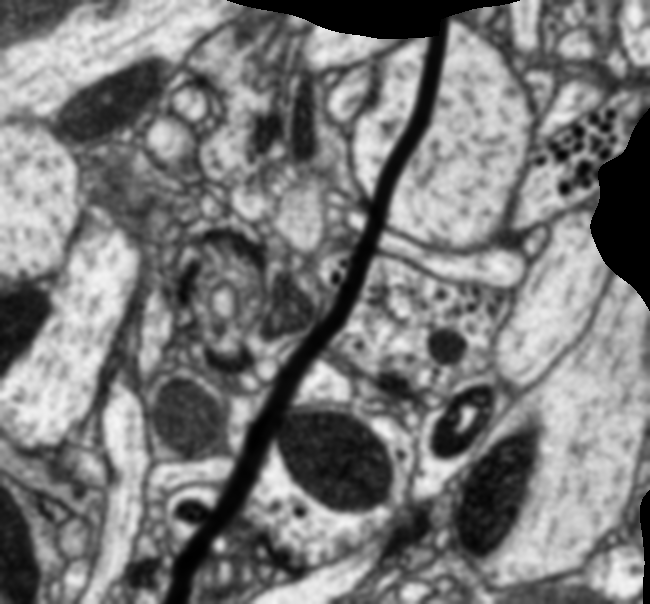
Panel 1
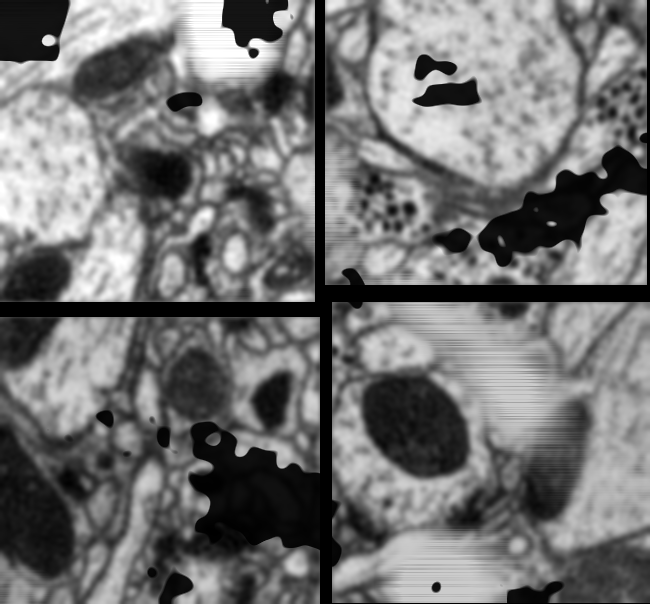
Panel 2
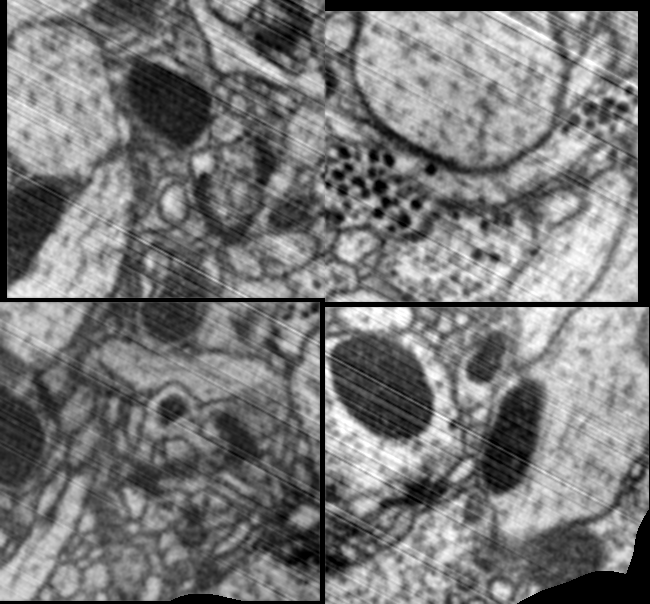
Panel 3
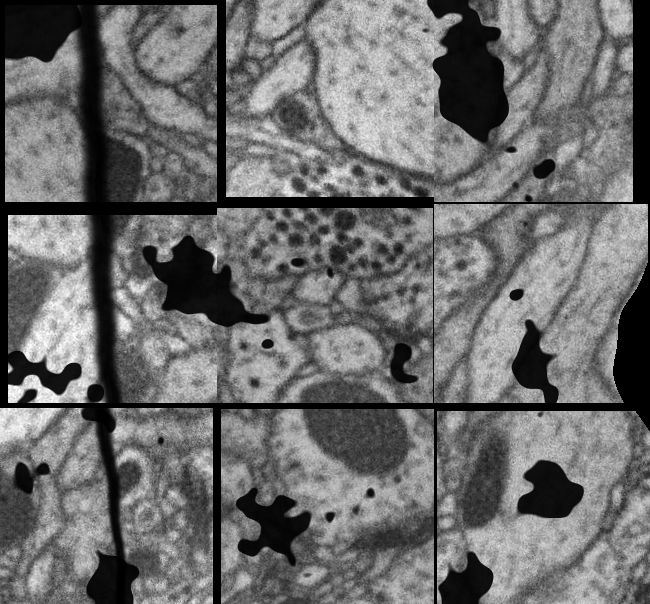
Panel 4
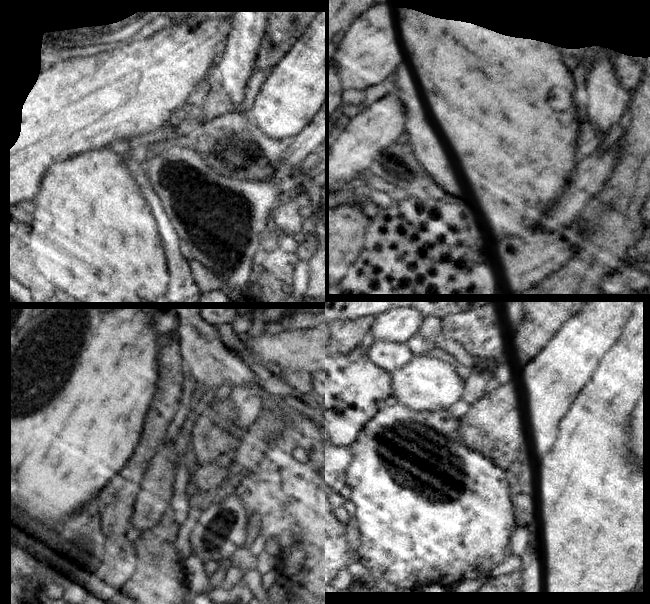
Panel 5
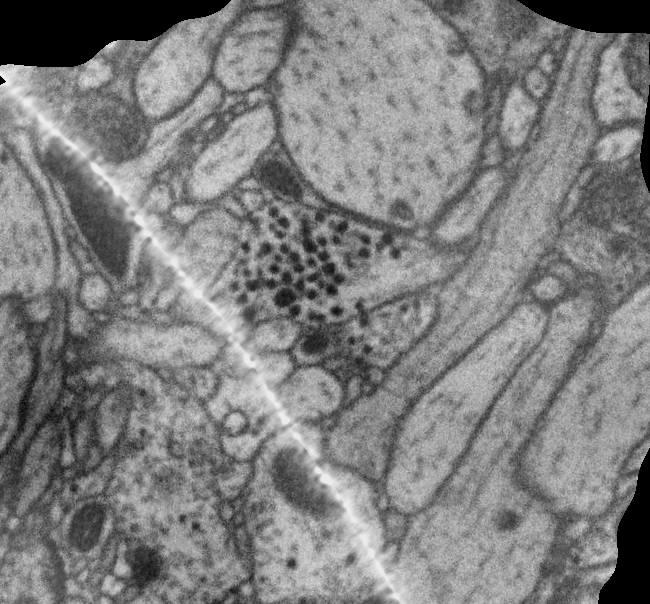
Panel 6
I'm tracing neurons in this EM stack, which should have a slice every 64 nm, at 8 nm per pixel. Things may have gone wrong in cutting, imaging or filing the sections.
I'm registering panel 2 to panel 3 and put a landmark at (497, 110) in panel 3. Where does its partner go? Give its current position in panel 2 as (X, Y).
(509, 120)

